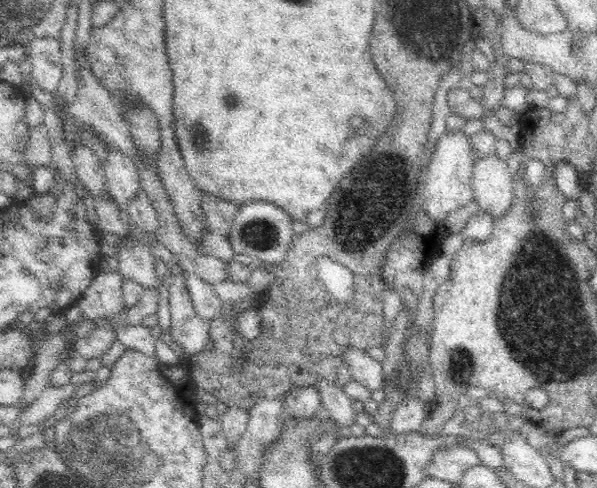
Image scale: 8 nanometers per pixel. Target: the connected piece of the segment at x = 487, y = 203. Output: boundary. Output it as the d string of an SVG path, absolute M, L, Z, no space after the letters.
M494 154L477 161L471 179L477 213L486 213L496 220L508 212L515 192L512 175L507 162Z

